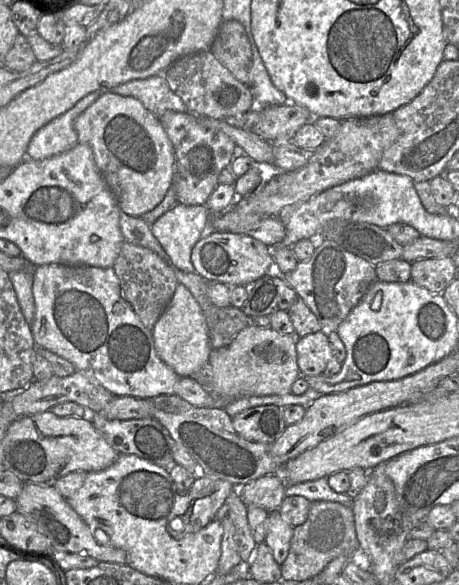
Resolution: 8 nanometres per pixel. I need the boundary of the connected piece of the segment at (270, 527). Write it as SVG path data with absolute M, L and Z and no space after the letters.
M279 511L268 514L265 543L271 549L275 561L281 565L288 556L293 528Z

